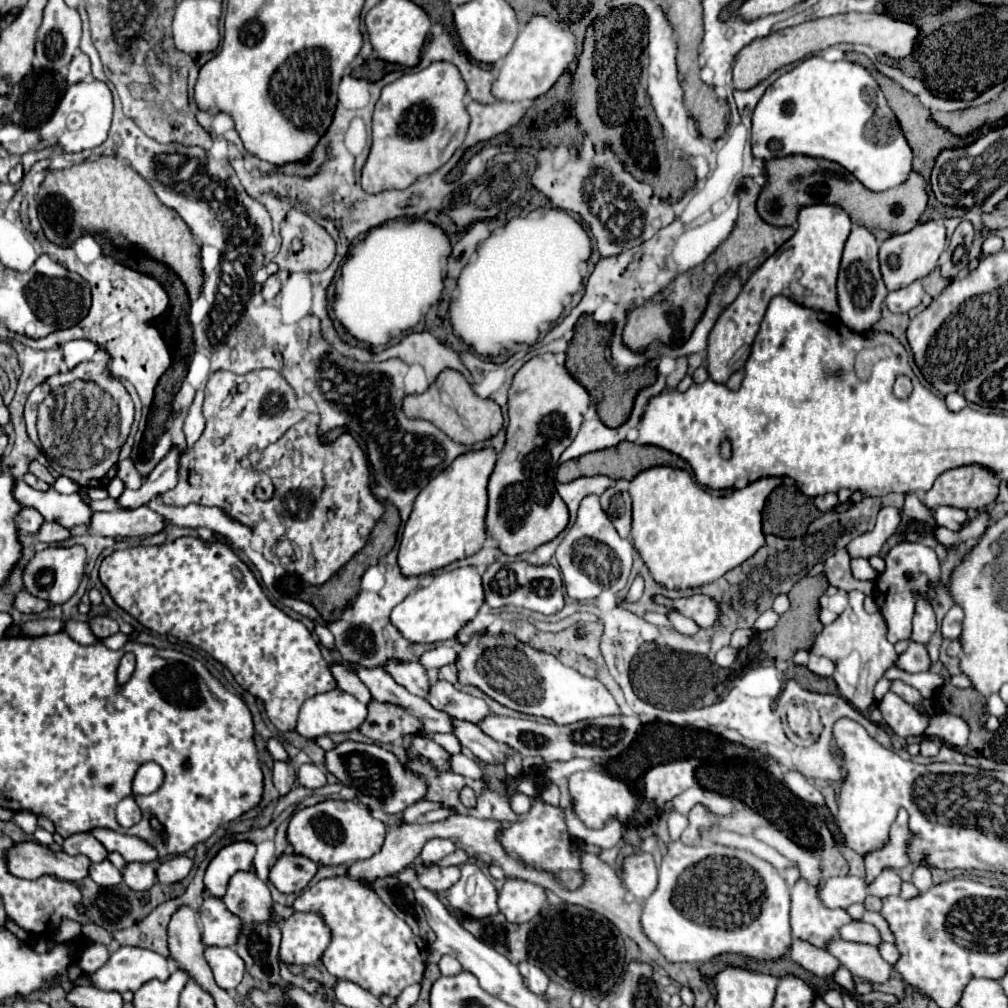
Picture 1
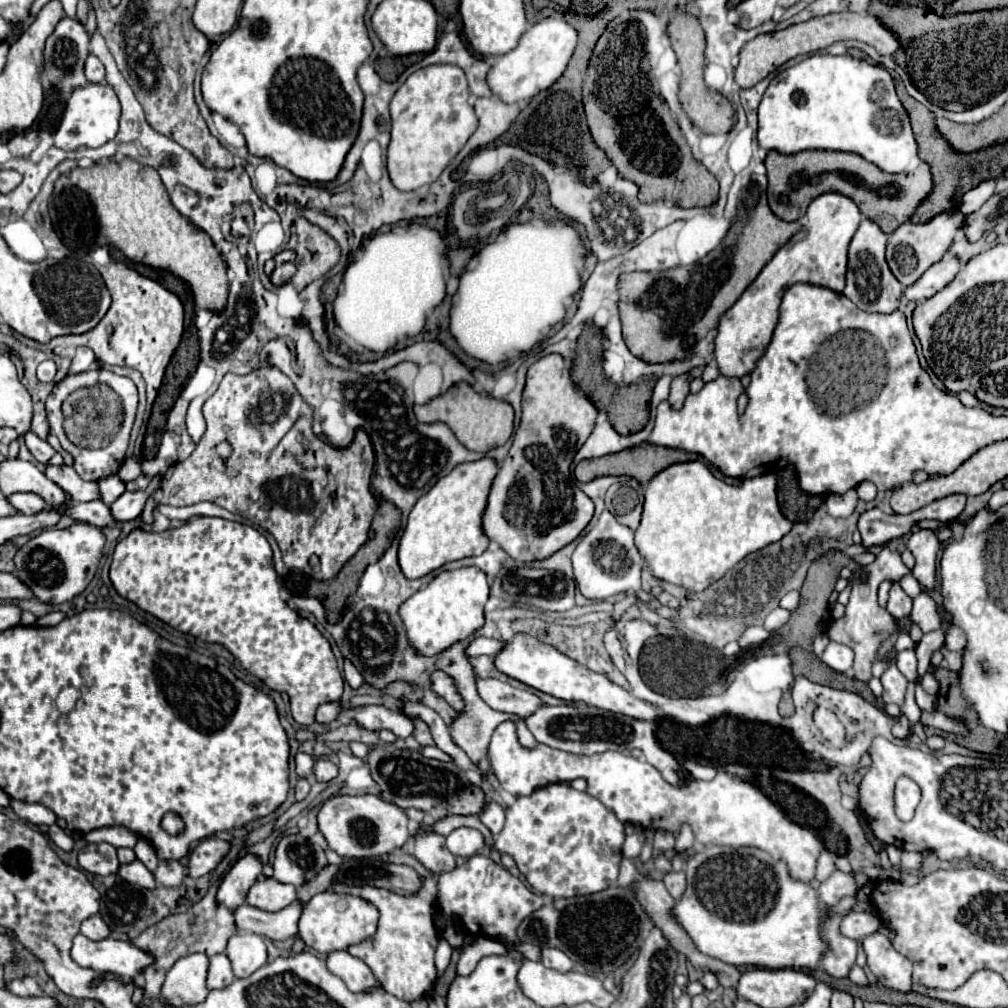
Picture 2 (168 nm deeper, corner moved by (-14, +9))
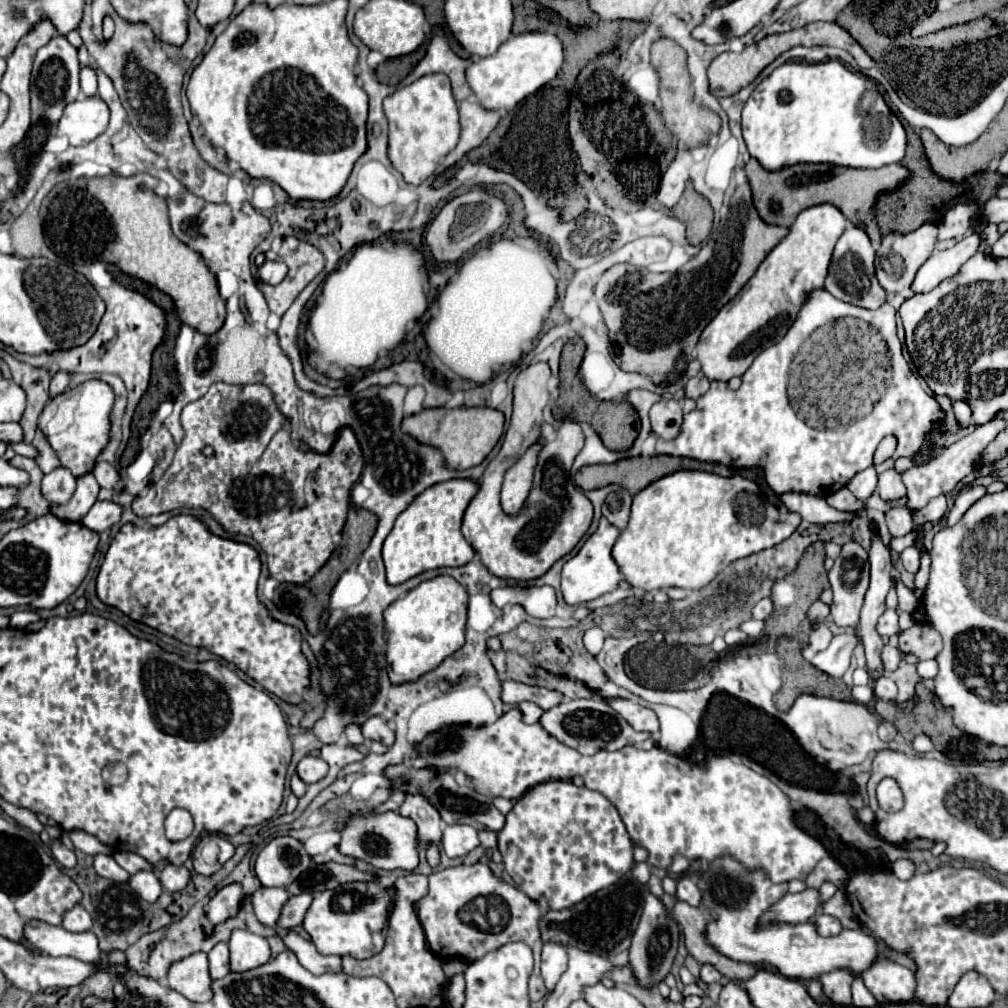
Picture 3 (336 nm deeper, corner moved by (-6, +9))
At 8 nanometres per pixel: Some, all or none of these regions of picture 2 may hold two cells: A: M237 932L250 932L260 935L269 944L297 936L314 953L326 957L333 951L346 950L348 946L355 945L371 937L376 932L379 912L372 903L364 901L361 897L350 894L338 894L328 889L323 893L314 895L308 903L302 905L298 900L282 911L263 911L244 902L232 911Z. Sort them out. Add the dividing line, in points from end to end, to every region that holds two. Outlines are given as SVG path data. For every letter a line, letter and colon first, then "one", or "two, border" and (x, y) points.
A: two, border (303, 905), (297, 920), (297, 935)

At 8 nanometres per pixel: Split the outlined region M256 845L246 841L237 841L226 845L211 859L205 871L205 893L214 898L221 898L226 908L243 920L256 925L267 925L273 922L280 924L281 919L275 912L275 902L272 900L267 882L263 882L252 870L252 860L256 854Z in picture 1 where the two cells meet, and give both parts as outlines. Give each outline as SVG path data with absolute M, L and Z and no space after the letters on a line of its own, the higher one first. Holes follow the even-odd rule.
M237 841L221 848L205 871L205 893L214 898L223 898L229 880L236 872L248 872L253 869L252 860L256 850L256 845L246 841Z
M253 870L236 872L230 878L227 892L221 900L232 914L243 920L243 923L280 924L281 919L275 912L276 904L266 883Z

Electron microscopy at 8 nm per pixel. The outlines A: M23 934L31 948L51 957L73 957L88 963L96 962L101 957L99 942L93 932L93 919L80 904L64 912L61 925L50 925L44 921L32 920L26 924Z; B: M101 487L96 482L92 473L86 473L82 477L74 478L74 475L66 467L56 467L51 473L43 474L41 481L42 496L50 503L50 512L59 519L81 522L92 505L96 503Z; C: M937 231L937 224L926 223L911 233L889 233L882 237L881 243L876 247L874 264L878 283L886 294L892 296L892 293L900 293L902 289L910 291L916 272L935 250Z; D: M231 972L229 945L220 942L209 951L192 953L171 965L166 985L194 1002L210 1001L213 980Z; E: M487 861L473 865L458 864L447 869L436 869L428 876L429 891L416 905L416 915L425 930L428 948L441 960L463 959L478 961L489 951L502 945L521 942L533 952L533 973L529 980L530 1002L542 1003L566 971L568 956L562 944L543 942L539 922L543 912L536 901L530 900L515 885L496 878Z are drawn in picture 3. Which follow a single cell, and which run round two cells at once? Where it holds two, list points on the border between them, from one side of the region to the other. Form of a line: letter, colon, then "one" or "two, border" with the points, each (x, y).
A: two, border (60, 925), (71, 931), (92, 930)
B: two, border (76, 478), (75, 489), (71, 497), (64, 503), (51, 504)
C: one
D: two, border (207, 953), (209, 975), (212, 980)
E: two, border (544, 942), (540, 950), (540, 975), (545, 987), (549, 991)

